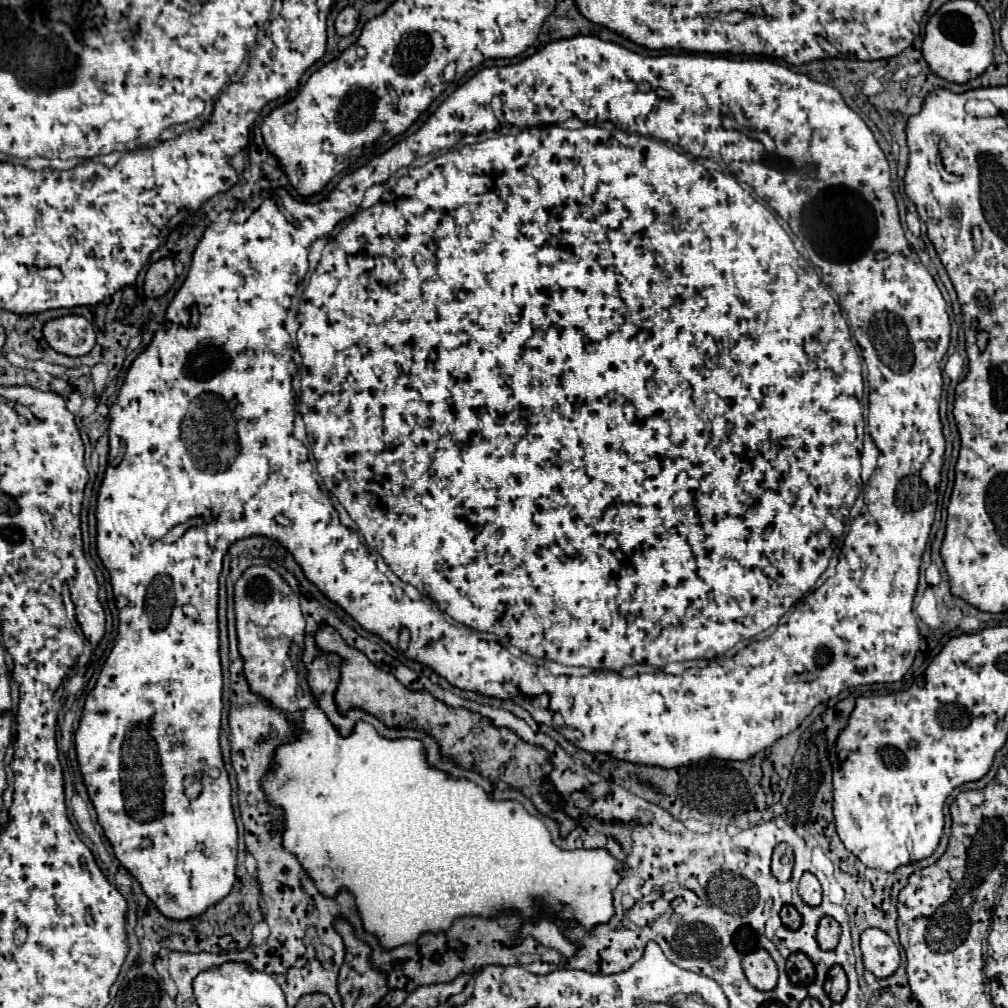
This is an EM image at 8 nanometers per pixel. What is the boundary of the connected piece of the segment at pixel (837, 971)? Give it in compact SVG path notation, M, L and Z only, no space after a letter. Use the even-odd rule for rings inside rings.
M842 966L830 968L826 984L824 984L824 990L826 990L826 994L828 994L828 998L832 1002L840 1002L846 996L846 992L848 992L848 980L846 980L846 974L844 974Z

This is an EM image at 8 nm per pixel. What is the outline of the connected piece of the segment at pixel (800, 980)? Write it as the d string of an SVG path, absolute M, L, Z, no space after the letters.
M802 952L790 954L790 958L786 962L786 974L788 974L790 982L798 984L798 986L810 986L814 982L814 976L816 976L814 964Z

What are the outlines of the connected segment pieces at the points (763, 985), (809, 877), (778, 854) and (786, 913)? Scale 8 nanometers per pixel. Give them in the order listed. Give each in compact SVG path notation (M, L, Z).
M756 950L756 952L750 952L744 962L742 962L742 968L744 968L744 974L748 978L748 982L760 990L760 992L768 992L768 990L774 990L776 988L776 982L778 982L778 968L776 968L776 962L772 960L772 956L766 952L766 950Z
M806 872L798 884L798 894L800 898L804 900L804 904L808 906L818 906L822 902L822 888L820 888L820 882L814 874Z
M778 844L772 854L772 876L778 882L788 882L792 878L792 866L794 866L794 854L788 844Z
M786 904L782 910L780 910L780 918L782 918L782 924L790 930L798 930L802 926L802 916L796 912L794 906Z

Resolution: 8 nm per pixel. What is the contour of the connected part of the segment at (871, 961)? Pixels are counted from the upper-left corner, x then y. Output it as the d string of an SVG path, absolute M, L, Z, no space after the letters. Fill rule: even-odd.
M868 928L860 936L864 968L876 978L888 978L900 964L900 952L892 938L880 928Z

